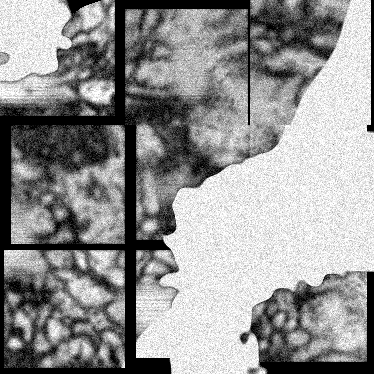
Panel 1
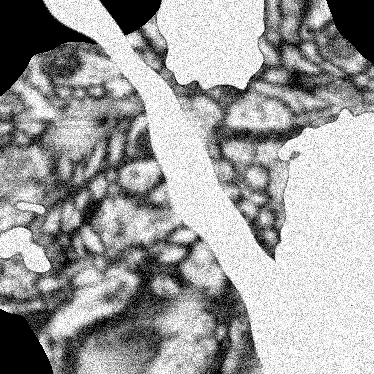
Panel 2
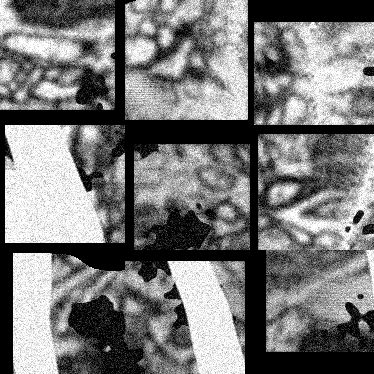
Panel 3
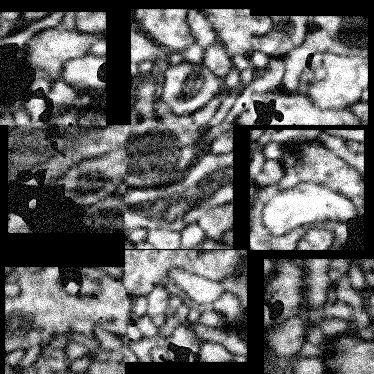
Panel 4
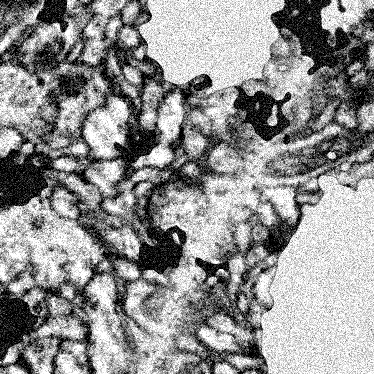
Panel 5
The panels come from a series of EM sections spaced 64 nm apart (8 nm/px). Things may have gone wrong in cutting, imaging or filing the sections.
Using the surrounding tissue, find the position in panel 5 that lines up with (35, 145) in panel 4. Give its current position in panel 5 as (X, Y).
(3, 9)

